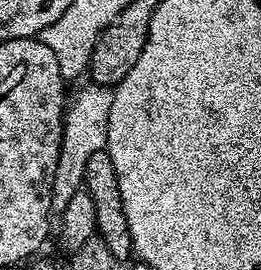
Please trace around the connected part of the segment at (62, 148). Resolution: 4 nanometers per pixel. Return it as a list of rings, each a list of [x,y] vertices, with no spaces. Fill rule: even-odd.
[[[87,82],[87,85],[75,96],[75,101],[68,103],[65,108],[63,118],[63,141],[59,144],[59,157],[55,163],[55,174],[51,178],[51,212],[62,213],[69,200],[73,198],[75,192],[84,187],[83,174],[85,172],[85,162],[89,162],[92,154],[104,151],[107,146],[107,127],[109,126],[109,110],[113,106],[114,91],[106,84],[96,84]]]

